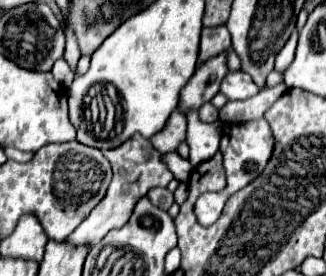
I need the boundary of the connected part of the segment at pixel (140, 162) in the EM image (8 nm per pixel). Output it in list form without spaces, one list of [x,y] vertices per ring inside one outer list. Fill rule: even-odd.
[[[140,134],[132,136],[130,140],[126,140],[124,144],[116,146],[116,148],[102,150],[102,154],[110,160],[114,178],[110,182],[106,196],[100,200],[100,204],[96,204],[94,210],[88,214],[88,218],[66,238],[66,242],[72,246],[88,246],[90,248],[90,246],[98,244],[112,228],[120,228],[128,222],[138,198],[146,196],[146,192],[150,188],[168,186],[168,182],[174,180],[174,174],[160,162],[160,152]]]

